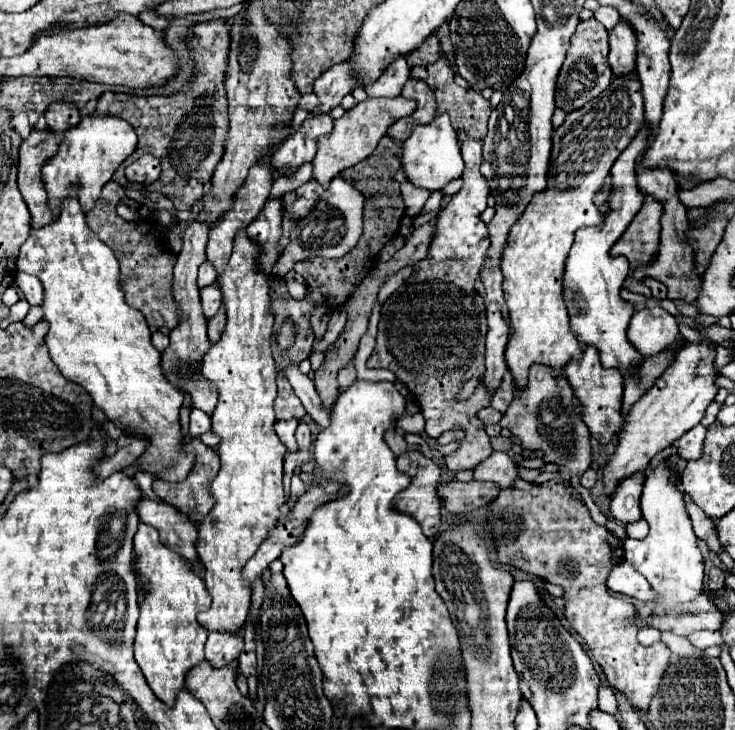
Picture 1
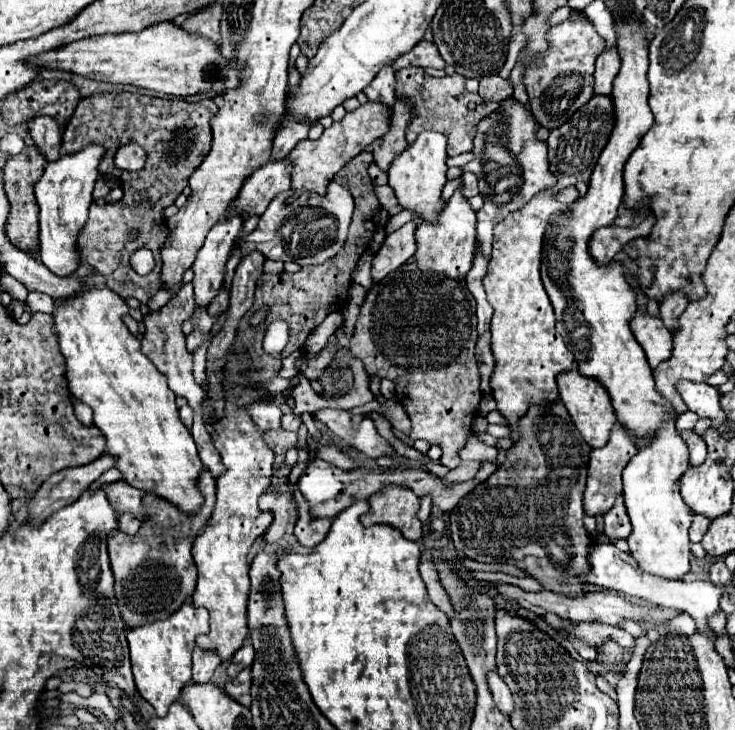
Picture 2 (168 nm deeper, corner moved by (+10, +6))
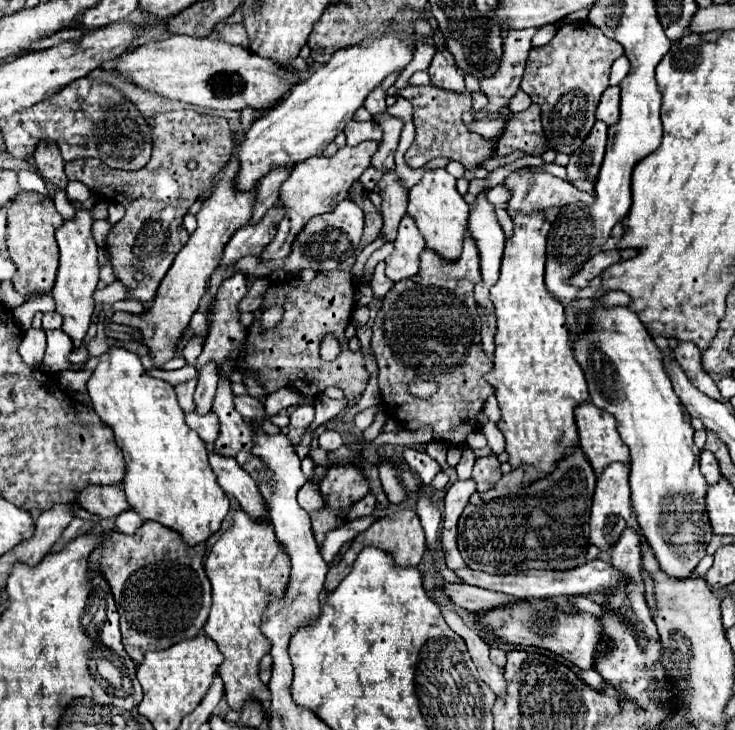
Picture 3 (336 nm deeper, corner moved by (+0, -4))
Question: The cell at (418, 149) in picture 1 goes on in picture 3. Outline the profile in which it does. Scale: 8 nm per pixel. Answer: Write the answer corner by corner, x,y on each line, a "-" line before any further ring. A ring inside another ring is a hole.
431,168
423,174
423,178
409,190
409,206
407,214
415,220
419,232
425,238
427,248
441,252
445,260
455,260
461,254
463,232
469,218
469,206
463,196
457,192
455,178
445,168

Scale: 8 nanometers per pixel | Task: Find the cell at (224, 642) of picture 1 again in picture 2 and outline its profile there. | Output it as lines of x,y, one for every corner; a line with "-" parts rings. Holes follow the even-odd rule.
195,648
193,652
193,678
191,682
193,684
205,684
211,680
215,668
219,666
219,658
217,654
213,654
211,650
201,650
201,648

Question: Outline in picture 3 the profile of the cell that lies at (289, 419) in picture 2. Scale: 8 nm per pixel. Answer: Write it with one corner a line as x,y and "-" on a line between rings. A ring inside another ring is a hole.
303,404
299,406
295,412
291,412
291,428
303,428
307,430
313,422
313,416
315,416
315,410
311,404

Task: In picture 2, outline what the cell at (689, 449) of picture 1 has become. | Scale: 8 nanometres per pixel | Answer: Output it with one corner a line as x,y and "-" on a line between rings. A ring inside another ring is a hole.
683,430
683,440
687,442
689,446
689,454
691,454
691,464
693,466
699,466
705,462
705,456
707,456
707,446
705,446
705,440
701,436
697,436
693,430

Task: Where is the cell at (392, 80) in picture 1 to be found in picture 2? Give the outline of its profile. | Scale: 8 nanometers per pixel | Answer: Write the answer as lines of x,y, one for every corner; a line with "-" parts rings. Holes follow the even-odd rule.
385,66
363,92
369,102
385,104
391,110
395,102
395,70
391,66

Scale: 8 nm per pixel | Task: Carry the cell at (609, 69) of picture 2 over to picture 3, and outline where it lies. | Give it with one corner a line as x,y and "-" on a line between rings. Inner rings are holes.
609,86
603,96
601,102
597,106
597,120
603,120
605,124
615,124
615,120
619,120
619,86

